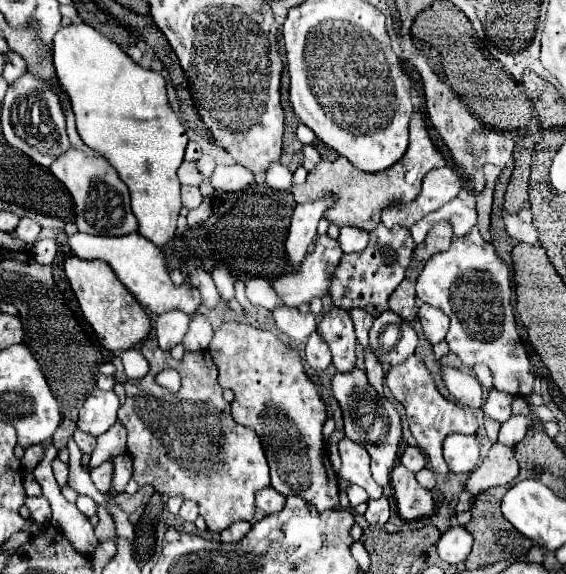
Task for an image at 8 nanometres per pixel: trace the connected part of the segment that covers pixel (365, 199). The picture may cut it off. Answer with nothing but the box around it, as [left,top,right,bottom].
[293,117,445,231]

